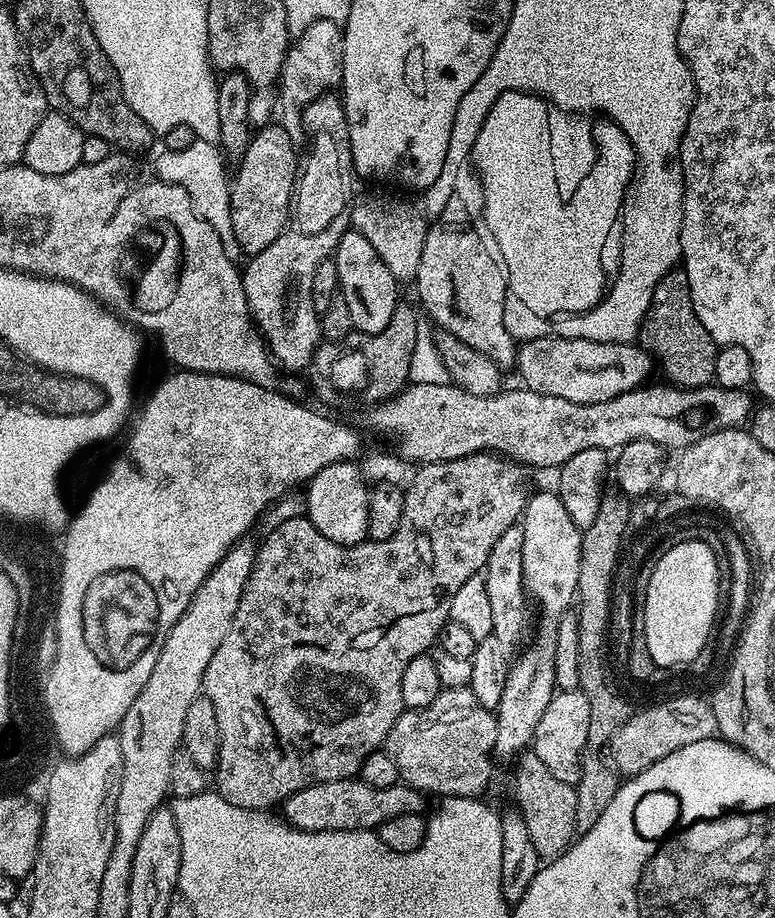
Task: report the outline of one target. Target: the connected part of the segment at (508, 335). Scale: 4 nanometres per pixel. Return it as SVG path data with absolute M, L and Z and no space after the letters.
M453 194L450 202L446 202L446 210L428 224L414 285L433 325L441 324L451 339L466 342L478 354L486 354L500 369L512 370L516 367L518 340L504 325L504 303L510 300L508 277L501 261L491 247L484 245L485 237L481 236L472 225L463 198Z

